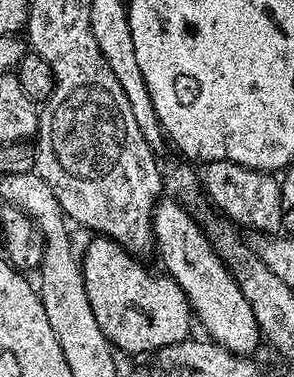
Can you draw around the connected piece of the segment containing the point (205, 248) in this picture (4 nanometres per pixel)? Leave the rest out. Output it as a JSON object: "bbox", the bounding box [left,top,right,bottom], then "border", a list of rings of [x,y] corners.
{"bbox":[151,196,261,355],"border":[[[171,196],[155,204],[151,223],[155,233],[155,250],[163,261],[162,269],[174,278],[181,292],[185,292],[198,325],[200,322],[207,329],[206,337],[210,341],[221,344],[234,354],[254,355],[254,350],[261,345],[261,335],[253,308],[242,295],[226,264],[215,253],[204,227],[199,227],[188,212],[183,203]]]}

